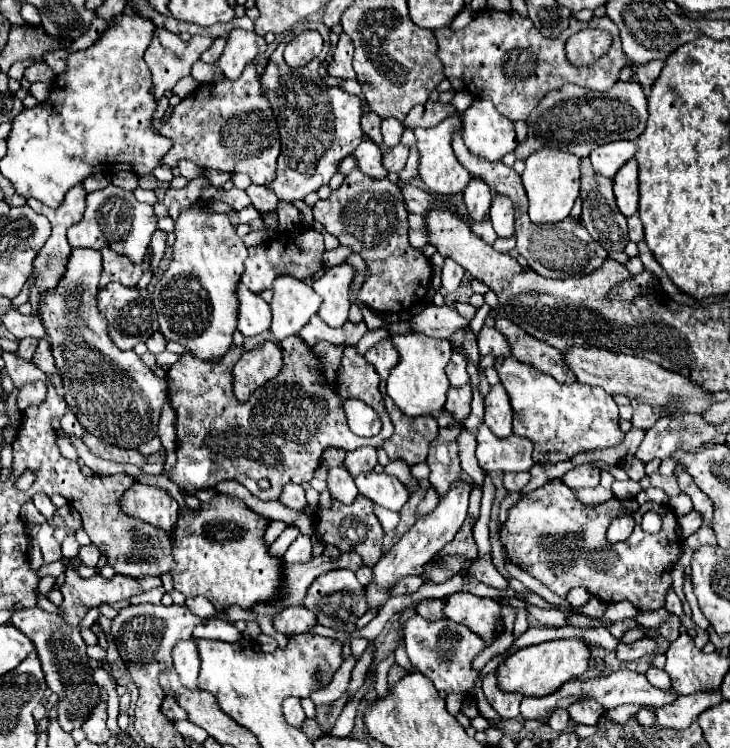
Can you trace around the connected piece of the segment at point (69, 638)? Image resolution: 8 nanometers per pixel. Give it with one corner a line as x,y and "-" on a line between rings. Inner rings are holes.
38,605
14,613
12,625
18,631
22,631
34,643
34,647
38,651
38,657
42,661
42,669
46,675
46,683
48,683
50,691
54,691
58,695
56,719
60,721
62,729
73,731
82,727
82,723
86,721
86,713
90,713
90,707
94,707
94,703
98,703
98,699
100,699
100,687
92,679
92,667
88,663
86,643
80,637
78,627
72,627
60,615
48,613
48,611
40,609
-
48,669
56,669
56,671
48,671

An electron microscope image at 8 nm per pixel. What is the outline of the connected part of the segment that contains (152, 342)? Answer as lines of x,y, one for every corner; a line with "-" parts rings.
158,331
154,332
146,341
148,350
153,354
163,352
166,348
166,344
167,342
163,335

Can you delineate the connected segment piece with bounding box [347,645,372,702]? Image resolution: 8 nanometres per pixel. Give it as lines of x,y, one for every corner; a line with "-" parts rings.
368,645
368,649
364,651
362,659
355,664
355,667
351,673
351,680
348,686
348,701
350,702
358,689
363,685
365,677
372,663
372,645

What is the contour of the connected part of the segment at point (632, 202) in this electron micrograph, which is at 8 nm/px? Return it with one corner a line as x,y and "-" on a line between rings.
630,159
618,175
614,177
614,195
618,201
618,209
624,217
630,217
638,211
638,163

